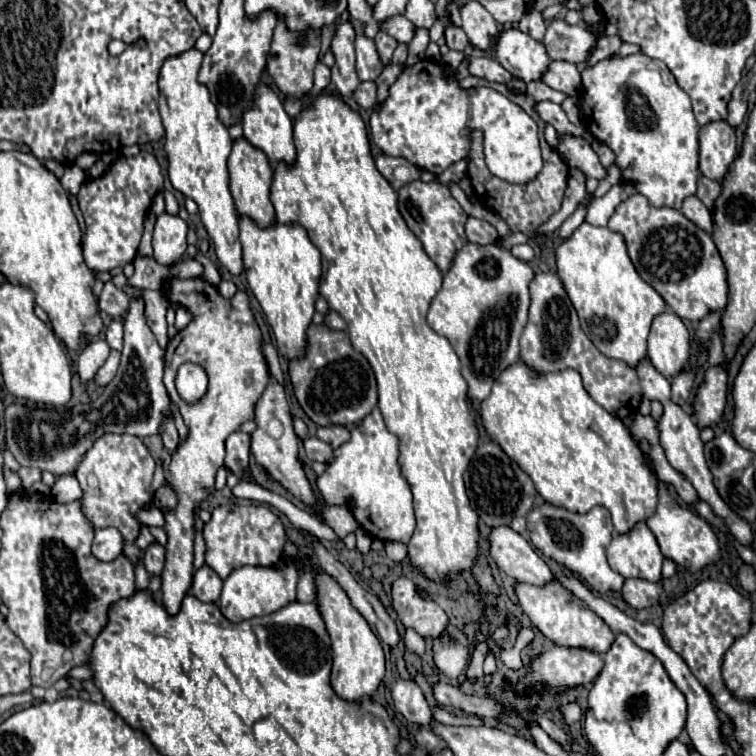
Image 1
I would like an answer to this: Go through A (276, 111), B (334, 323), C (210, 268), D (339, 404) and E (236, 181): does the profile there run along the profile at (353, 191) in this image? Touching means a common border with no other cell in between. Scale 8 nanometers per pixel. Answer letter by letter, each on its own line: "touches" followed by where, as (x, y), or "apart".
A: touches (294, 147)
B: touches (341, 317)
C: apart
D: touches (372, 371)
E: touches (270, 194)

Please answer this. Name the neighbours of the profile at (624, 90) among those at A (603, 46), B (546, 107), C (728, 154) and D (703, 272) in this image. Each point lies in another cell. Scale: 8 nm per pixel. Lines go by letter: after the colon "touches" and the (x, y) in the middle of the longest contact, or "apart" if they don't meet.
A: touches (597, 63)
B: touches (588, 131)
C: touches (698, 152)
D: touches (657, 207)

